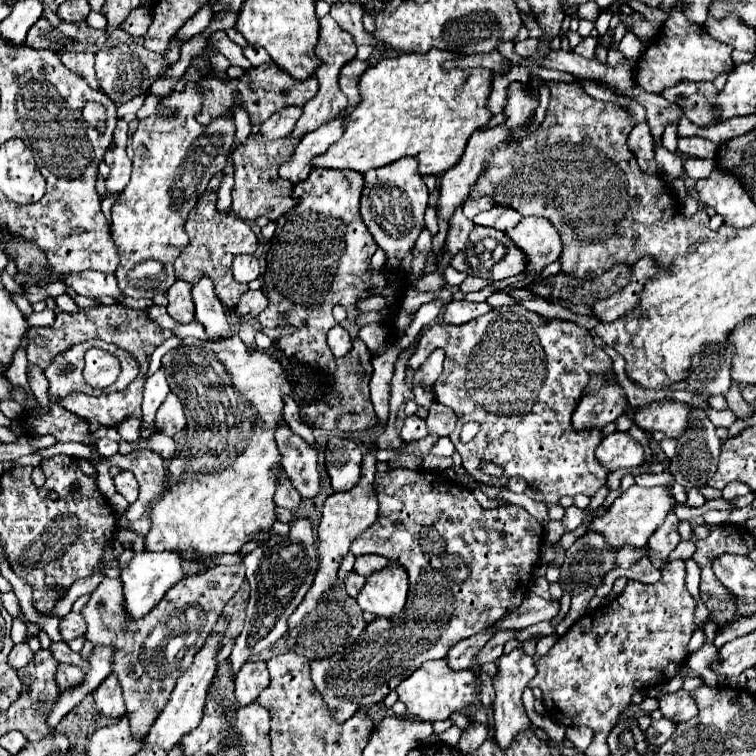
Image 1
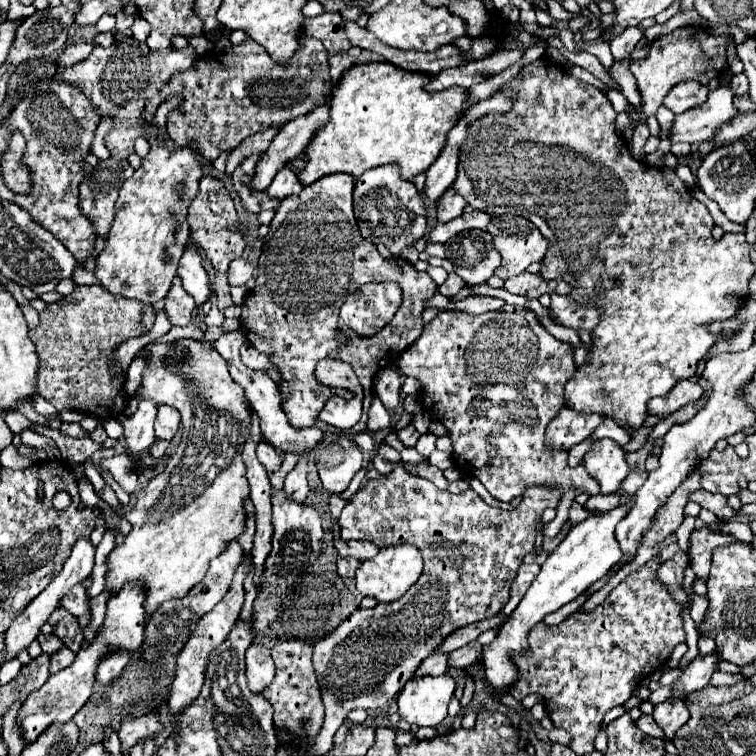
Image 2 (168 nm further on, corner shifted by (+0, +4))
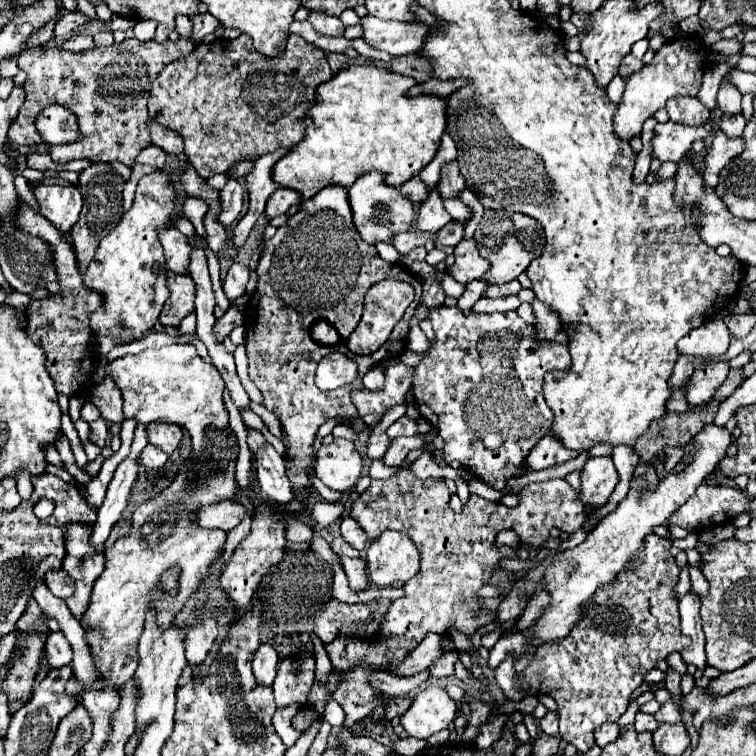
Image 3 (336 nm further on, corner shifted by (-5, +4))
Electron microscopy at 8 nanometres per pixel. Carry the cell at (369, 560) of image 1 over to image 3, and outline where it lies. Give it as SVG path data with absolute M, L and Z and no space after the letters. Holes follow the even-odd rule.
M344 516L340 522L340 532L348 544L352 544L356 550L364 550L366 546L366 532L354 522L350 516Z

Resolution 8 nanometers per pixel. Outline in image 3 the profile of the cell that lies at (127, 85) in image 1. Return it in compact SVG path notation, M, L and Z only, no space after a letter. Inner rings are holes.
M128 38L122 44L112 44L108 48L90 48L86 52L66 52L60 48L30 48L24 50L18 58L18 68L26 72L26 100L12 122L8 130L8 138L12 138L18 145L32 146L32 144L42 144L42 138L34 126L38 114L50 106L50 104L62 104L72 114L78 116L78 140L72 144L62 144L62 146L50 146L50 152L58 152L58 162L70 162L74 158L88 158L92 162L112 162L120 160L128 166L134 166L134 158L140 150L146 146L158 146L166 154L180 154L182 142L178 140L178 134L166 126L162 126L148 116L146 102L150 98L150 86L162 66L174 62L180 56L186 56L194 50L194 44L188 38L178 38L176 42L166 40L166 42L136 42L136 38Z

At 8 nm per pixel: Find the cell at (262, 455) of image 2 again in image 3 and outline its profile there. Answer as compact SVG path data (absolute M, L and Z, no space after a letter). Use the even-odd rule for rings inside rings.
M248 428L248 448L250 448L250 452L256 452L256 450L260 450L264 444L266 444L264 436L262 436L258 430L252 430L252 428Z

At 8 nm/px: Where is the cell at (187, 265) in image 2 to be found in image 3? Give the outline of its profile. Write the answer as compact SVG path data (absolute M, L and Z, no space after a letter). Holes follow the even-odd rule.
M162 226L162 230L158 230L158 238L166 252L166 268L178 274L186 274L192 252L192 248L188 246L188 238L172 226Z

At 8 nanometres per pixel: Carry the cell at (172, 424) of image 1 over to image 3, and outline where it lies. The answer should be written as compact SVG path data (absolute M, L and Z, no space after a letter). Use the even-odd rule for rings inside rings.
M150 424L146 426L146 436L152 446L162 448L166 454L172 454L182 438L182 428L178 424Z

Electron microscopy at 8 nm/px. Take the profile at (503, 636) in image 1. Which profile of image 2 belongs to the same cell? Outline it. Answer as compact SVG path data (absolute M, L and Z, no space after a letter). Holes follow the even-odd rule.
M469 642L461 650L453 650L449 654L449 666L451 668L469 668L471 664L477 664L481 658L481 642Z

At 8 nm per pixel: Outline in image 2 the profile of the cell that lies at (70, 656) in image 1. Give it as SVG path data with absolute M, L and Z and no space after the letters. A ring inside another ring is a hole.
M39 634L37 640L39 640L39 644L41 644L41 650L47 652L47 654L55 654L57 650L63 650L63 648L65 648L65 644L63 644L55 634L49 634L49 636Z

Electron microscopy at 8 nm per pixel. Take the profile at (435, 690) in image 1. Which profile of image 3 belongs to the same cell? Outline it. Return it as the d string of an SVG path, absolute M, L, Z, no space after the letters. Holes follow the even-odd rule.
M432 684L414 698L408 712L400 716L400 724L410 738L426 740L448 728L454 722L456 712L454 700L440 686Z

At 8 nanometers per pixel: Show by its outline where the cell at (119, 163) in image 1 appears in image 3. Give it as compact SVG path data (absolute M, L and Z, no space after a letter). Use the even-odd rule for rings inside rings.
M98 162L98 164L90 164L78 180L78 188L82 192L84 198L84 206L82 206L82 214L80 220L74 224L74 228L70 230L70 238L72 238L72 250L76 254L76 262L80 272L88 266L88 262L92 260L92 256L96 254L98 242L118 224L118 218L122 218L124 210L122 210L122 190L124 190L124 180L120 176L114 174L114 170L110 168L110 164Z

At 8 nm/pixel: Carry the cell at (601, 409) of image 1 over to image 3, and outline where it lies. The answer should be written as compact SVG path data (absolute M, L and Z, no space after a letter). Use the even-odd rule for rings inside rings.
M548 434L538 442L538 446L534 446L534 450L530 450L530 454L526 456L526 470L522 470L522 474L516 474L516 478L524 476L528 472L550 468L554 464L564 464L572 458L576 458L576 452L564 448L560 440L556 440Z

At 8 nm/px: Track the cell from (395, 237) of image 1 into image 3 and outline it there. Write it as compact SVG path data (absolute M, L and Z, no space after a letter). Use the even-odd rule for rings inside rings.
M370 172L370 174L364 174L364 178L358 178L358 182L354 182L348 188L348 202L354 216L354 226L360 232L362 240L368 244L376 244L380 240L392 242L394 234L408 232L412 228L412 222L416 216L412 202L406 200L398 188L386 186L384 176L380 172Z

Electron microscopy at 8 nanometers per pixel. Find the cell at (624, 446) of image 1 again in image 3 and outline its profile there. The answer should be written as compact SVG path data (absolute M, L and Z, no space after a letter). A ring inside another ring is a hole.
M610 456L590 458L582 468L580 502L584 508L598 508L606 504L618 484L618 472Z

